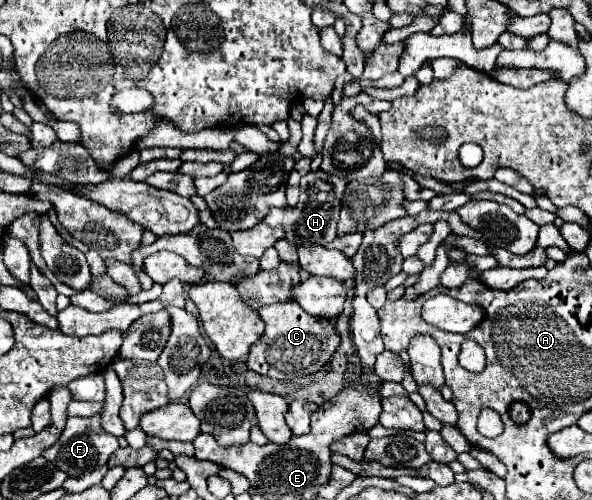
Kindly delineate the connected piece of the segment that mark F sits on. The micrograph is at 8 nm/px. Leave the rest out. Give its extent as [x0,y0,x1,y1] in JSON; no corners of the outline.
[42,416,118,476]

